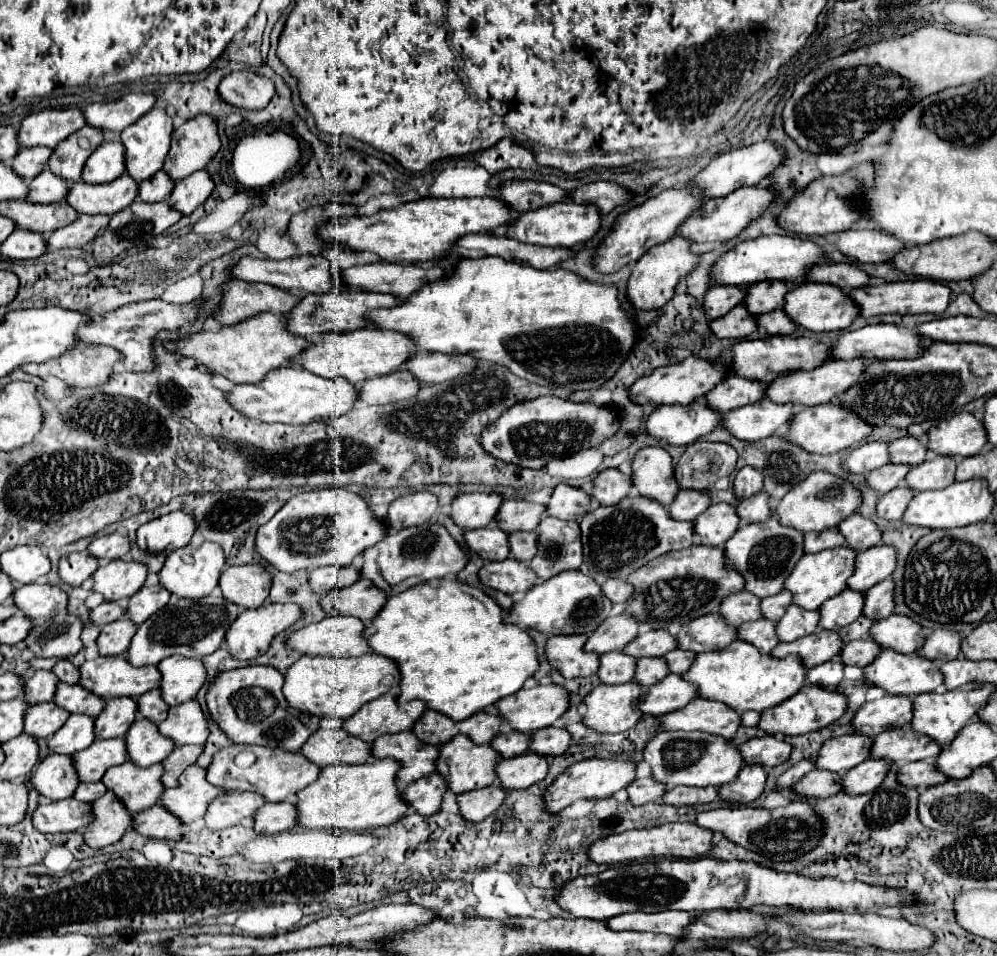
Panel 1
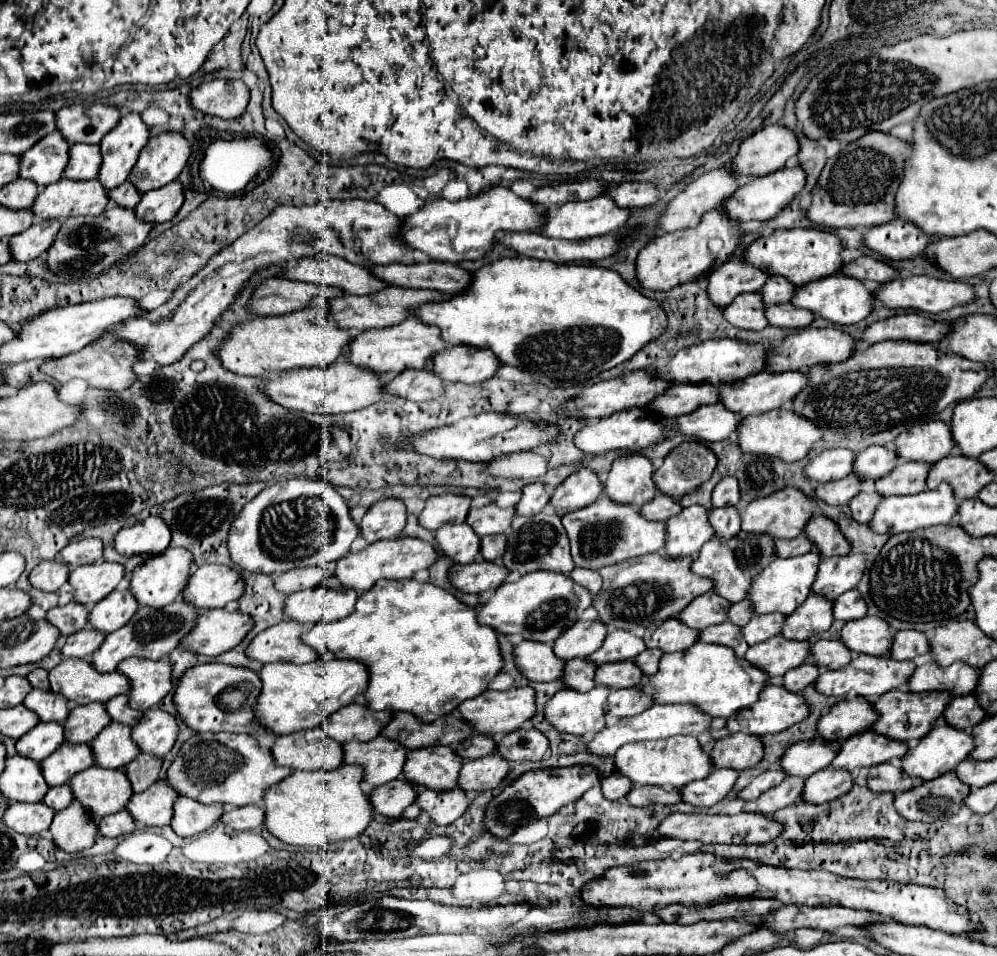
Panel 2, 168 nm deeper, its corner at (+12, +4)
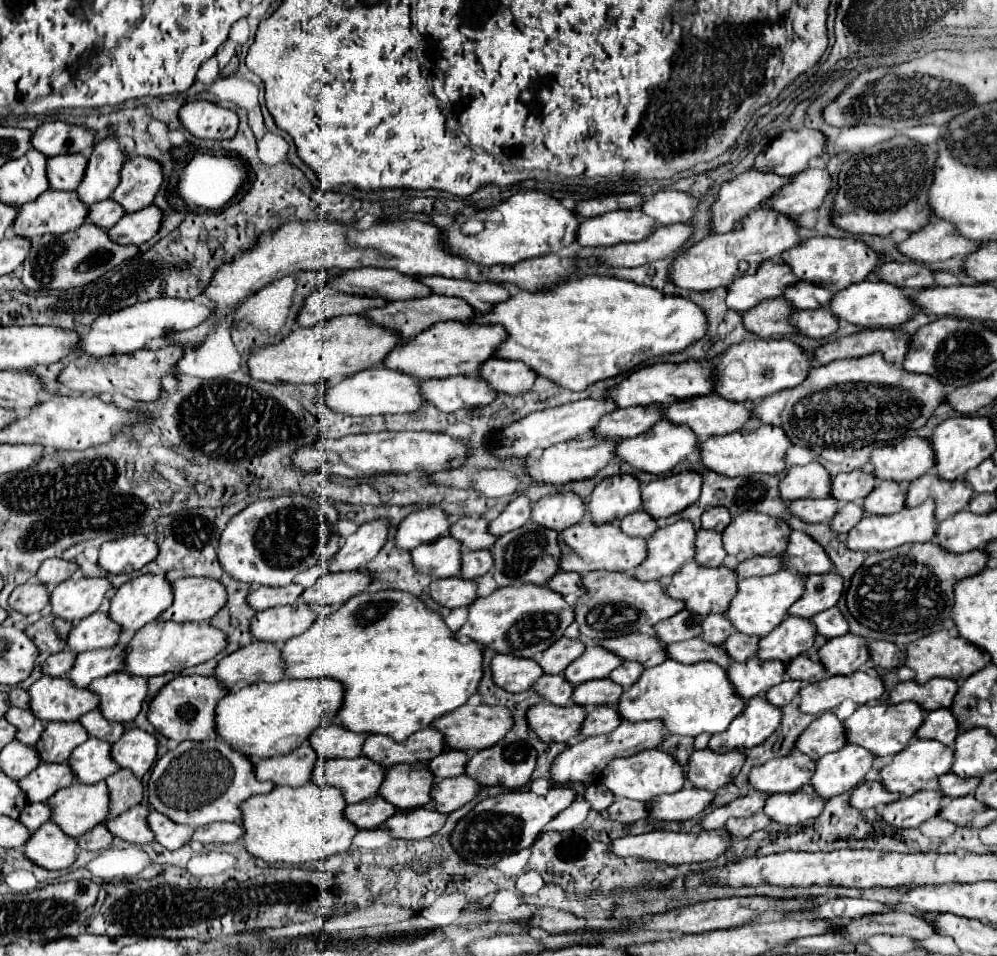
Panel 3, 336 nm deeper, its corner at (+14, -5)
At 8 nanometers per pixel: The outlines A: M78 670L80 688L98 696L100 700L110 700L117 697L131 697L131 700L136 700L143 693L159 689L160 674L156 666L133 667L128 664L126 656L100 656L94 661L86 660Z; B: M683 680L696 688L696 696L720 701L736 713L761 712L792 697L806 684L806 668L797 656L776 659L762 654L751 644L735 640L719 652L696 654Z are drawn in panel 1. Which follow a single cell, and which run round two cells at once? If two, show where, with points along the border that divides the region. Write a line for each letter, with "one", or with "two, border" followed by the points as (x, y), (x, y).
A: one
B: one

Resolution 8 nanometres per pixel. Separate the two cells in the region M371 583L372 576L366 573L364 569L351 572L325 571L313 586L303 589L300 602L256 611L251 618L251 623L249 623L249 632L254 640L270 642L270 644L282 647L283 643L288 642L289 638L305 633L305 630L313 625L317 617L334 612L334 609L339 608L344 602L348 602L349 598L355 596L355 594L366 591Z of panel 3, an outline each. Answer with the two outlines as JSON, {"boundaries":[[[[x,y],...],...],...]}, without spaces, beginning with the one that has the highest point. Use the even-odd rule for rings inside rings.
{"boundaries":[[[[364,569],[351,572],[325,571],[310,588],[304,588],[300,602],[309,606],[339,608],[349,598],[366,591],[372,576]]],[[[302,602],[292,605],[274,606],[262,611],[256,611],[249,632],[254,640],[270,642],[282,647],[289,638],[305,633],[317,617],[334,612],[333,608],[309,606]]]]}

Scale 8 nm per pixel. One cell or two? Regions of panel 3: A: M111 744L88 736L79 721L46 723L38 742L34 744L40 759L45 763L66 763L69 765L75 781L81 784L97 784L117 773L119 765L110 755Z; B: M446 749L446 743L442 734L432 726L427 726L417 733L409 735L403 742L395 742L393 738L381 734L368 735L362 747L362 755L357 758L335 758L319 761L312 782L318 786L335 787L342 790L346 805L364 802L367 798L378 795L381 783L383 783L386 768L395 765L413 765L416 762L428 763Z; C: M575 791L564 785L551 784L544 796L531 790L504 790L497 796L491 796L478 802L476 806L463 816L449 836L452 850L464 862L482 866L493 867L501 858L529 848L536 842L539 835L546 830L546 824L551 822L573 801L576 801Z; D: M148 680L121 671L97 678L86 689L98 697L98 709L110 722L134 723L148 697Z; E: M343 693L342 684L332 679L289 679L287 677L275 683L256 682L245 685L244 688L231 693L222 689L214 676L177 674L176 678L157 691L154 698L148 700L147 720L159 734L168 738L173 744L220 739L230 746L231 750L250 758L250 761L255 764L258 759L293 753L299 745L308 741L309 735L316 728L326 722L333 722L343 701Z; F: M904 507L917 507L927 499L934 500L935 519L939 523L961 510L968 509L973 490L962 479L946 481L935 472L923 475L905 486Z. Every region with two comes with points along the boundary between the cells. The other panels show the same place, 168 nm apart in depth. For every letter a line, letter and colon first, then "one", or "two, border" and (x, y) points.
A: two, border (89, 736), (68, 756), (66, 763)
B: two, border (362, 755), (364, 754), (369, 757), (385, 769)
C: one
D: one
E: two, border (228, 691), (216, 704), (214, 710), (214, 730), (218, 738)
F: one

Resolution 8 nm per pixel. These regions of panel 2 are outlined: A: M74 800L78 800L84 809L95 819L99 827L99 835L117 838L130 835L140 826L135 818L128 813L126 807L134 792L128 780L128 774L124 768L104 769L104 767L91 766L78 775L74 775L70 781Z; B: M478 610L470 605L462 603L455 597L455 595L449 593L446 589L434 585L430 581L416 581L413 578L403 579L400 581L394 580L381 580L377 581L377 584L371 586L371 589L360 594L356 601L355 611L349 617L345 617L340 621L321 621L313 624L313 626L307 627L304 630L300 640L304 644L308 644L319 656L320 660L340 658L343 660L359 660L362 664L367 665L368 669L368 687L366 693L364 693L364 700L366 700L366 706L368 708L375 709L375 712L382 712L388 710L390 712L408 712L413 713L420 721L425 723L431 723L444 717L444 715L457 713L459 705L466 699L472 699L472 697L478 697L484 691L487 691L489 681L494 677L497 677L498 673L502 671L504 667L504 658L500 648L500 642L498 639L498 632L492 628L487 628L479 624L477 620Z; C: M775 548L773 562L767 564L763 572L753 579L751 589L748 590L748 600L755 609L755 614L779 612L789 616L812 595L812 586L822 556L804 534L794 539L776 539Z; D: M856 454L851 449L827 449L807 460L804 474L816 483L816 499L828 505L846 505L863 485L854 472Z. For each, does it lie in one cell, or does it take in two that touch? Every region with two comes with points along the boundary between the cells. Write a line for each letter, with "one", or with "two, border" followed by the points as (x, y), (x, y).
A: two, border (125, 808), (106, 814), (97, 822)
B: one
C: two, border (815, 549), (794, 556), (775, 556)
D: two, border (853, 472), (849, 472), (837, 479), (816, 484)

